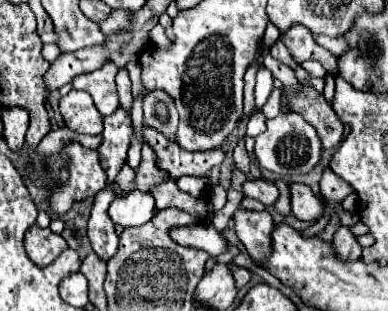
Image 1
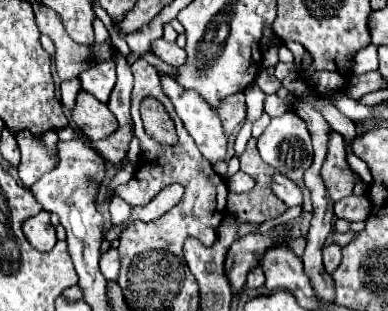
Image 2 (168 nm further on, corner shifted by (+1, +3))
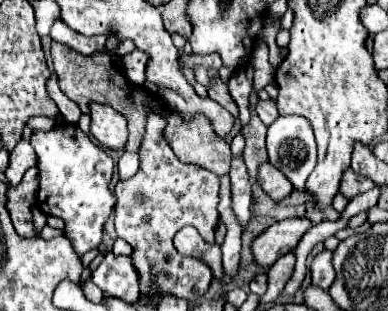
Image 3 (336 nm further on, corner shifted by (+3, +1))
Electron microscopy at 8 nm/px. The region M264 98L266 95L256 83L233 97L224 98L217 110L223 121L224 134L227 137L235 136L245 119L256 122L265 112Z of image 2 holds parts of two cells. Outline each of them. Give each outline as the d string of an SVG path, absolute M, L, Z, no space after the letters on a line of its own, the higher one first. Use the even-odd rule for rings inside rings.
M256 83L251 84L248 88L244 89L245 104L246 104L246 120L256 122L264 111L264 98L266 95Z
M244 91L238 92L233 97L224 98L220 103L217 113L220 115L221 121L223 121L224 134L227 137L235 136L246 119Z

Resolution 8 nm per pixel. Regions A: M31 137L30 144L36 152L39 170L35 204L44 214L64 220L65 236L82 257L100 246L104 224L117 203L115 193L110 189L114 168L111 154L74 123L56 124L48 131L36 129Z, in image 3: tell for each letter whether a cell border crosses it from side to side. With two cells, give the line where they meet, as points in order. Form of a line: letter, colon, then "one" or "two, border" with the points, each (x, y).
A: one

